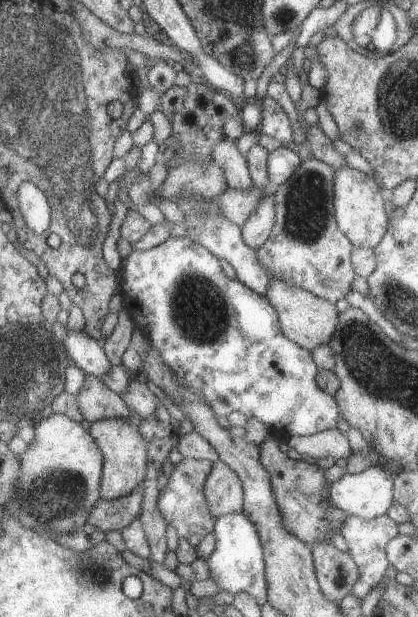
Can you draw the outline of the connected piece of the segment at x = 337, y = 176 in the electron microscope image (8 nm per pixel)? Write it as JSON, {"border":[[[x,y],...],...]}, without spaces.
{"border":[[[342,166],[334,170],[332,200],[338,230],[350,240],[353,247],[373,249],[384,236],[388,219],[384,211],[384,194],[372,177],[357,169]]]}

